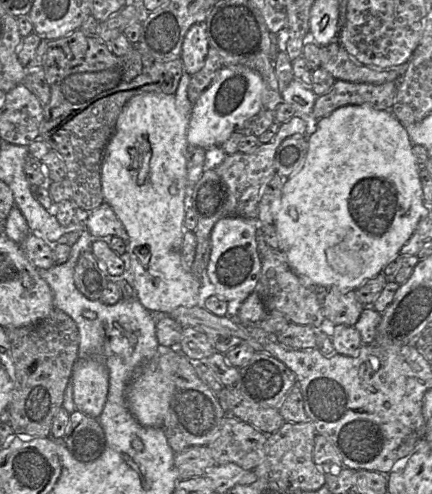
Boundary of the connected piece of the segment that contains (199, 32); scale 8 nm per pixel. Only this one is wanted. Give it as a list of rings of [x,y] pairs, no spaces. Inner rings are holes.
[[[196,23],[187,31],[180,59],[183,64],[183,72],[189,75],[197,73],[205,63],[209,42],[205,23]]]

